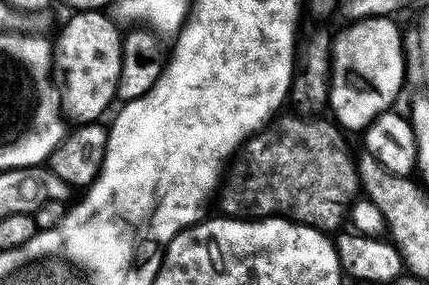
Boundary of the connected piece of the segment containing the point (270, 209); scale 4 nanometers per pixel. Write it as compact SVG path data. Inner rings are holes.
M283 113L275 117L266 129L259 130L244 147L244 152L233 159L220 186L221 213L227 218L239 220L265 220L289 218L301 226L315 226L323 232L335 232L350 217L351 209L363 193L362 178L358 175L355 155L350 155L347 135L341 125L325 122L322 116L314 116L309 122L294 114Z

